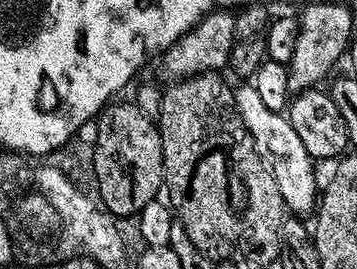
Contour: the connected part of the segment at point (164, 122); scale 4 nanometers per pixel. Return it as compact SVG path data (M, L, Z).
M217 73L192 75L190 79L170 82L162 90L162 107L155 120L161 133L163 167L169 170L163 180L164 190L177 199L187 186L195 161L207 153L230 149L236 143L246 142L245 126L233 100L233 87L221 80Z

